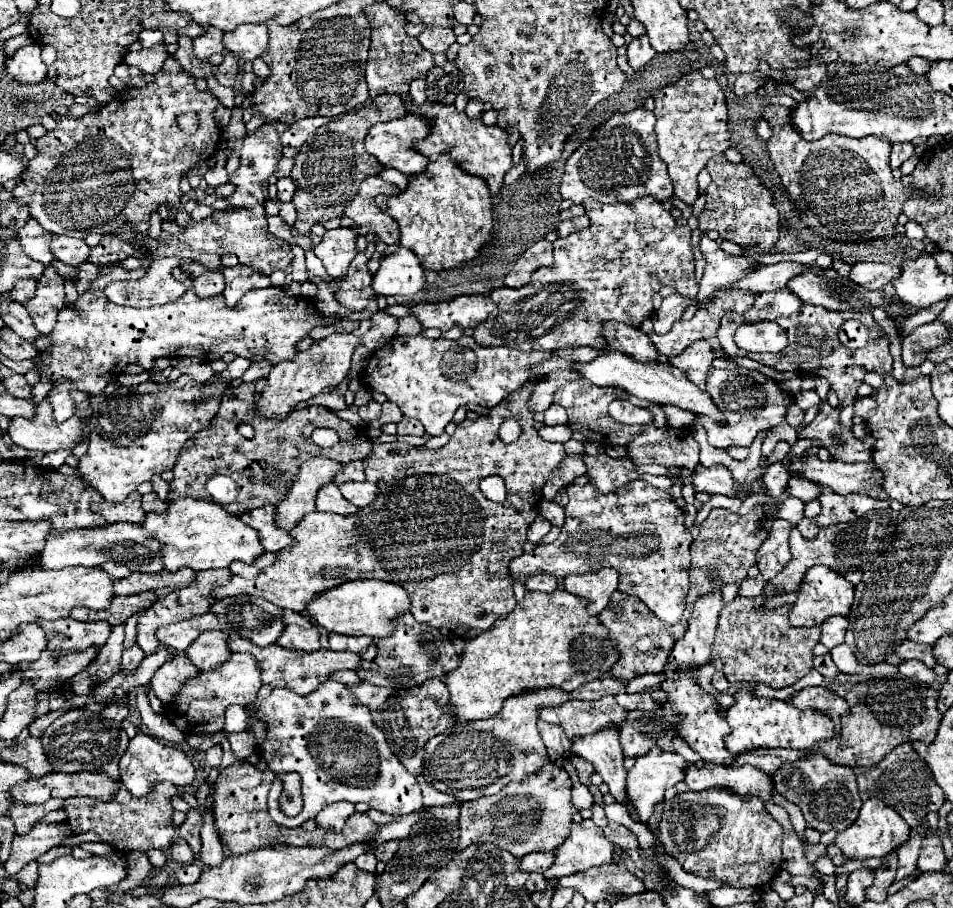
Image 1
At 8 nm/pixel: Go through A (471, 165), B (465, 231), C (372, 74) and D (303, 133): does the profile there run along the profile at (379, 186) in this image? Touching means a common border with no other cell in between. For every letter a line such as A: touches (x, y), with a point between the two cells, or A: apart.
A: apart
B: touches (395, 221)
C: apart
D: apart

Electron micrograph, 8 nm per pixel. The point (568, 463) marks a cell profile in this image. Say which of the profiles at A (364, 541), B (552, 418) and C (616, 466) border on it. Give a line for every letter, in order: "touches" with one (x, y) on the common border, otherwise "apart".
A: touches (551, 475)
B: apart
C: touches (585, 464)

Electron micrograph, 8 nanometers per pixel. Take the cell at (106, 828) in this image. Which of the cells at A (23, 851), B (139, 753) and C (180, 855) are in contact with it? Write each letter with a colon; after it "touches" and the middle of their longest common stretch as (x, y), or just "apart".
A: touches (70, 827)
B: touches (150, 789)
C: touches (171, 844)

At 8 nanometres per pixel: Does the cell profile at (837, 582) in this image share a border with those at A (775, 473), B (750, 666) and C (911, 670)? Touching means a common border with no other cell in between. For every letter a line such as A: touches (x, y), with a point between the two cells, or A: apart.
A: apart
B: touches (798, 626)
C: apart

